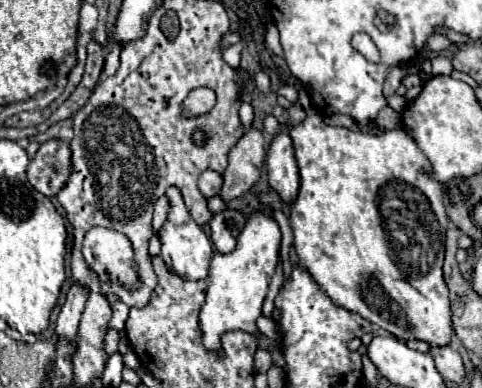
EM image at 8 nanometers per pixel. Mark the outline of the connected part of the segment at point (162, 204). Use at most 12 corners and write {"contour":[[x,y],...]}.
{"contour":[[168,198],[154,204],[154,230],[158,232],[168,214]]}

